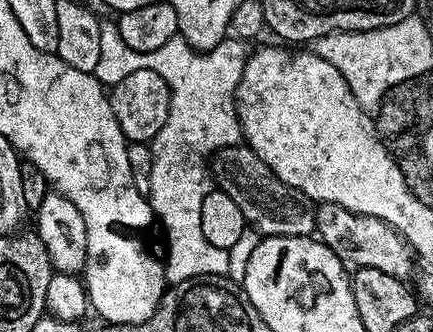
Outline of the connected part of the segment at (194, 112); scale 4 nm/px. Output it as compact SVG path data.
M115 23L103 25L102 50L106 57L106 68L116 72L117 77L130 74L139 68L154 70L166 83L168 91L172 93L170 114L166 124L162 126L155 138L149 143L152 154L152 169L150 171L150 186L146 193L153 215L162 222L167 234L168 248L164 257L165 279L169 283L188 281L192 277L223 276L229 270L229 249L208 243L201 230L202 202L206 194L213 191L213 183L207 170L208 159L222 148L234 148L241 143L240 116L236 112L236 87L244 73L244 67L250 55L250 48L243 40L225 38L221 44L214 46L208 52L198 52L184 41L184 37L177 34L153 52L130 52L124 47L120 37L116 35Z

